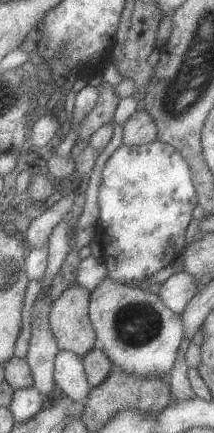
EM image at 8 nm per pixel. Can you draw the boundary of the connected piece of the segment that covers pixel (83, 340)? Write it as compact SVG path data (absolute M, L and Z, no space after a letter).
M72 283L67 286L66 290L60 294L59 298L50 306L49 310L49 323L56 337L59 350L69 350L75 352L78 356L84 358L87 352L90 352L95 346L97 346L97 334L94 330L93 324L89 317L89 302L91 301L91 292L84 288L84 285L80 283Z

